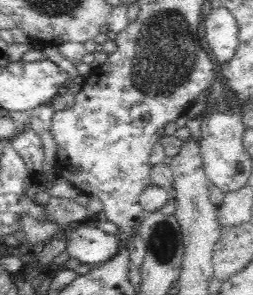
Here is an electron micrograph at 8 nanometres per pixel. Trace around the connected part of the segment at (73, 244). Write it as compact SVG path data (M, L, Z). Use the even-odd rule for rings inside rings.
M80 224L76 228L70 228L69 232L63 234L68 240L66 251L70 254L70 258L78 259L84 264L102 264L119 252L118 236L105 233L98 227Z

